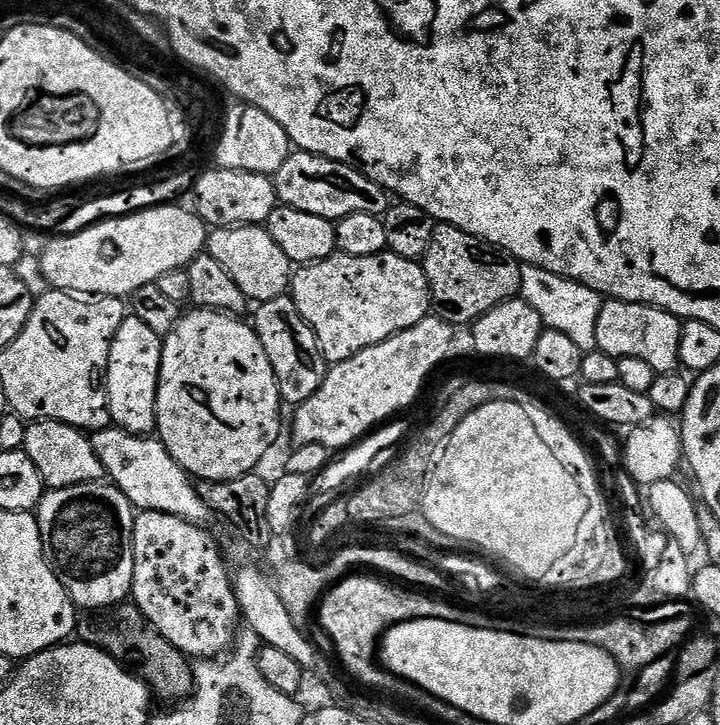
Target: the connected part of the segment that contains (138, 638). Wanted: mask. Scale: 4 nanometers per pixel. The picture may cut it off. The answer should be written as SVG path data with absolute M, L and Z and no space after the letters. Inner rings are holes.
M125 602L115 604L113 608L85 611L76 621L74 636L79 643L101 648L116 660L126 662L127 667L148 685L157 701L183 702L192 695L196 678L189 657L166 642L136 604Z

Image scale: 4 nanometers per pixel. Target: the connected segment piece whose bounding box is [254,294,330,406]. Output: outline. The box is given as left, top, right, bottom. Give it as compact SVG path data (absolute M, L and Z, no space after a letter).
M291 295L270 298L259 305L254 319L254 327L258 334L258 342L262 342L262 350L266 350L266 358L270 358L270 366L274 366L274 378L278 378L278 390L281 401L285 405L295 406L306 402L318 386L322 386L324 375L330 367L318 346L318 338L314 330L298 314L298 306L294 306Z

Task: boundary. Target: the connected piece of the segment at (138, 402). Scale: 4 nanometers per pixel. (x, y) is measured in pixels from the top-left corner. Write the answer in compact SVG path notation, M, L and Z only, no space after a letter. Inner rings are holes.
M131 314L125 315L118 334L110 346L106 387L108 389L108 409L112 424L132 435L151 437L156 432L156 399L162 366L164 341L146 322Z

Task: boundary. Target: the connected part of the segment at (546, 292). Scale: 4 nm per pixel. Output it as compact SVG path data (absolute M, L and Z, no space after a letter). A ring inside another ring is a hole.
M526 264L520 270L519 295L530 306L534 306L534 310L538 310L545 329L553 328L566 334L566 338L573 340L578 345L578 350L584 353L597 351L596 331L602 303L600 293L573 280L567 280L565 276L559 276L550 270L542 270L533 264Z

